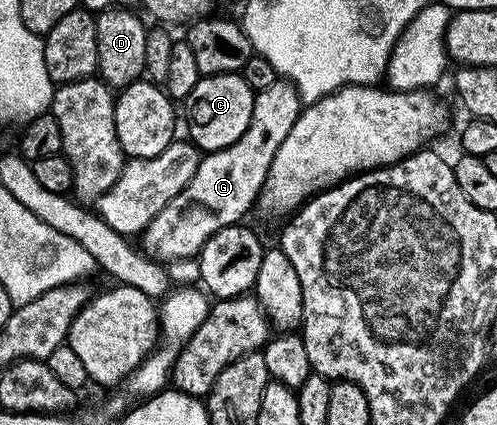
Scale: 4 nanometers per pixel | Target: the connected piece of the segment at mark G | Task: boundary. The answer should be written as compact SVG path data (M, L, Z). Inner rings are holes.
M283 77L276 78L274 85L267 89L255 92L254 113L250 113L246 133L242 133L234 145L209 151L201 158L194 177L186 181L186 189L171 199L166 209L143 231L143 250L160 261L191 259L199 256L206 241L210 241L218 229L237 226L243 220L240 218L257 204L270 165L282 141L286 141L286 133L294 129L301 110L302 100L296 86Z

